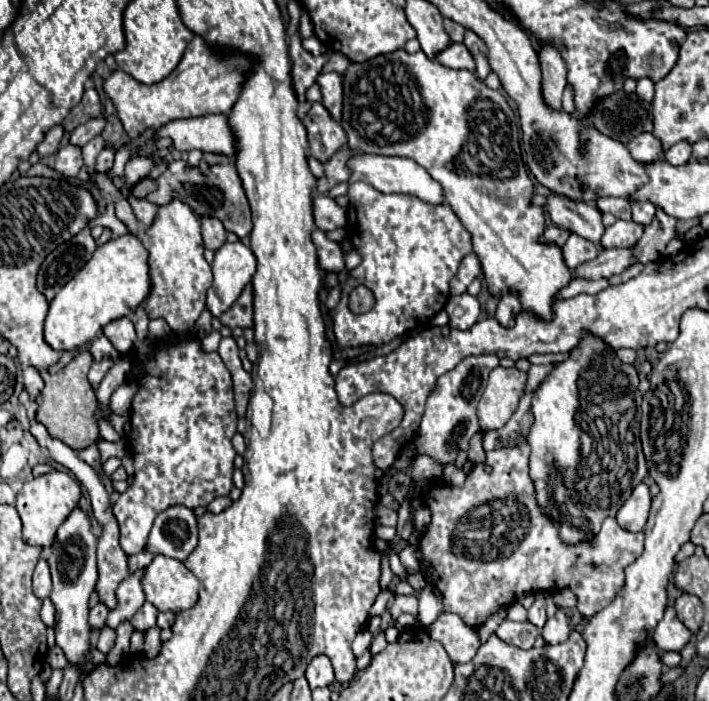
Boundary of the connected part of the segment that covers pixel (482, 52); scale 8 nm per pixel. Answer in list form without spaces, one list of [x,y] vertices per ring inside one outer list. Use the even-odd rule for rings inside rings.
[[[466,31],[464,33],[464,45],[468,47],[468,51],[472,53],[472,57],[476,61],[478,77],[486,79],[486,75],[492,71],[490,65],[488,65],[488,47],[486,47],[486,43],[474,31]]]

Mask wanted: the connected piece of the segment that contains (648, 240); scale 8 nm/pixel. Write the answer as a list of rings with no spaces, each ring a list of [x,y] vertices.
[[[656,209],[654,221],[644,229],[642,239],[636,243],[636,251],[634,251],[636,259],[642,263],[660,259],[670,239],[678,238],[685,241],[684,234],[678,233],[674,225],[676,225],[674,217],[662,213],[662,209]]]

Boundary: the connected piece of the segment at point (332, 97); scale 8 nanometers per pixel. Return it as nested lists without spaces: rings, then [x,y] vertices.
[[[324,73],[318,77],[316,83],[320,85],[320,91],[322,91],[322,105],[334,117],[334,121],[340,121],[340,115],[342,115],[342,75]]]

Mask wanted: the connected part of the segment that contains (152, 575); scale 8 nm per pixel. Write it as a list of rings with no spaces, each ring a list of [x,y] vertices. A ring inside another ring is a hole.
[[[156,555],[144,573],[146,601],[158,611],[184,611],[198,601],[198,579],[178,559]]]

